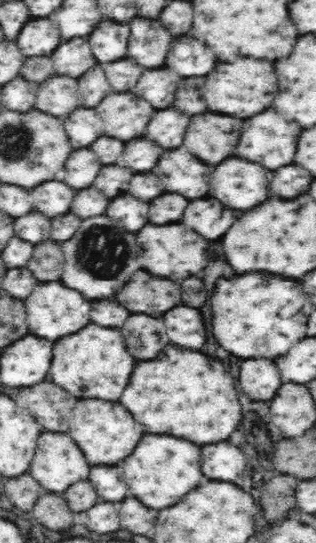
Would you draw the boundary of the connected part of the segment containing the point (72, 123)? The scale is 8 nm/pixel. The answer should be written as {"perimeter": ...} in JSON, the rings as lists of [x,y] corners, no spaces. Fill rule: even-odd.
{"perimeter":[[[77,108],[69,114],[69,118],[65,118],[65,132],[75,150],[87,148],[99,136],[105,134],[99,114],[95,110],[87,110],[87,108]]]}

